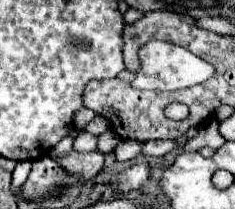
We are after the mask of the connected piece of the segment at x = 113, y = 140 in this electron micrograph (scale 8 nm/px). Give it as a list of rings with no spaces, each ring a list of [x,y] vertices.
[[[105,131],[105,133],[101,133],[101,135],[97,137],[97,149],[109,153],[109,151],[115,149],[115,145],[117,145],[119,141],[121,141],[121,139],[117,139],[117,137],[113,135],[113,131]]]

